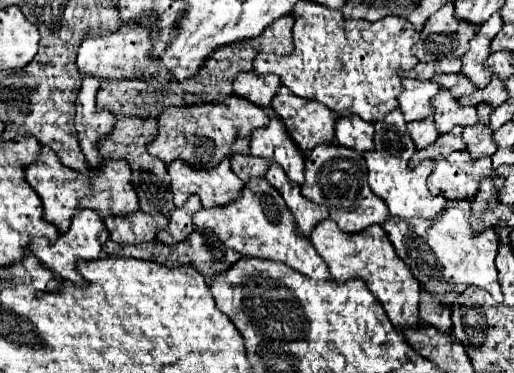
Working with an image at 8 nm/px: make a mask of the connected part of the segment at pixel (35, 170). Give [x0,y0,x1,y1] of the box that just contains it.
[23,146,139,232]

